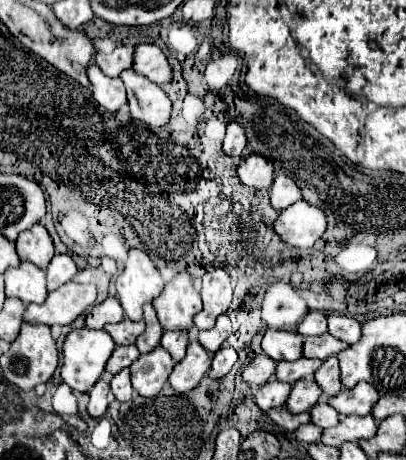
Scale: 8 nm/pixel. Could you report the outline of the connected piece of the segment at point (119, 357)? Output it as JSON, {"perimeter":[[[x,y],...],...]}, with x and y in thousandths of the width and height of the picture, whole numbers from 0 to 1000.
{"perimeter":[[[333,750],[283,754],[283,763],[278,763],[278,772],[268,776],[259,802],[264,802],[273,815],[283,815],[283,811],[293,811],[298,802],[318,798],[318,793],[328,789],[328,780],[337,780],[337,776],[342,776],[342,763],[337,763]]]}

